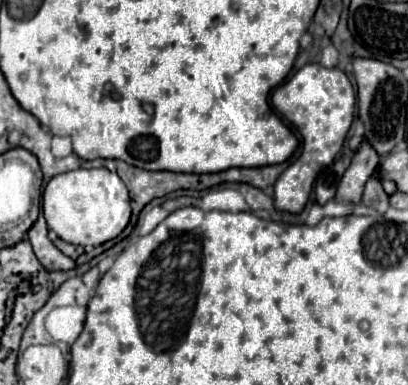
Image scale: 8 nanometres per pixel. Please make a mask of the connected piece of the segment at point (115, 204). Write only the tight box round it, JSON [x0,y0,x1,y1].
[43,169,131,245]

